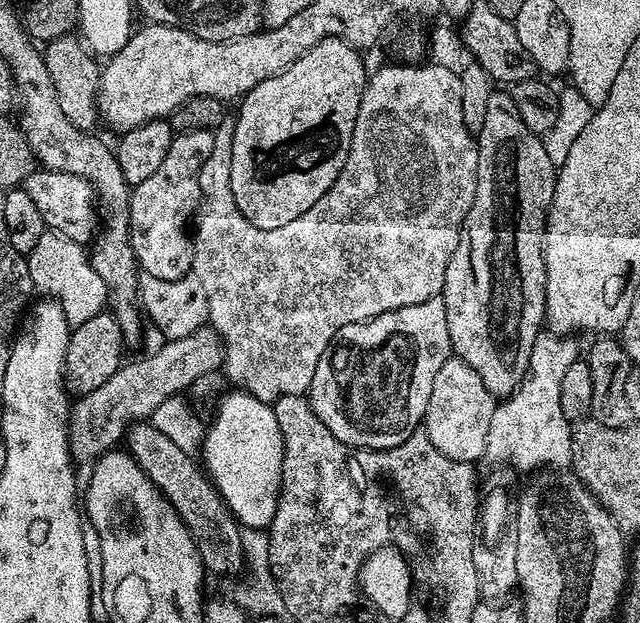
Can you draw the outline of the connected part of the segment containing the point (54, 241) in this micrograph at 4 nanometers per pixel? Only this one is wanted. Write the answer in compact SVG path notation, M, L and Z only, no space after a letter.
M48 230L41 234L37 246L33 246L33 250L26 253L26 258L32 289L43 291L44 297L59 304L68 325L89 322L89 318L104 311L103 276L97 274L92 257L84 245L65 238L60 232Z

